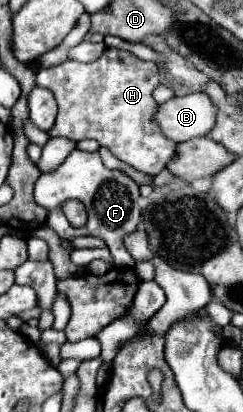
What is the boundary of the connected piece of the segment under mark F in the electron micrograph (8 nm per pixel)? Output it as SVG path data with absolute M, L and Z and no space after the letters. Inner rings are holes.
M73 150L69 158L49 174L41 174L35 184L35 202L49 210L47 226L53 228L63 240L75 236L97 236L103 238L111 250L115 268L127 270L135 266L135 260L123 246L123 236L133 232L139 222L139 186L121 170L109 170L103 166L99 152L81 152ZM67 200L81 200L87 208L89 222L83 228L73 228L61 212L61 204Z

